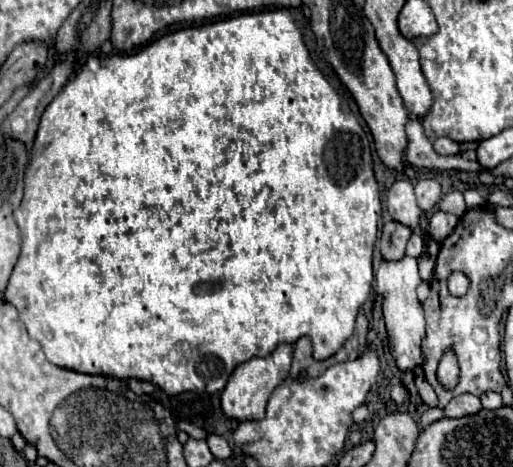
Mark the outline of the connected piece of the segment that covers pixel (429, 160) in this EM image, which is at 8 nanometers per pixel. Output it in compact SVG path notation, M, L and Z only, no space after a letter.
M410 121L408 127L408 149L406 149L406 159L410 165L416 167L426 167L426 169L438 169L438 171L474 171L474 173L482 173L486 171L478 161L470 161L470 159L462 159L460 155L438 155L432 147L432 143L428 141L428 137L424 137L424 129L418 121Z

